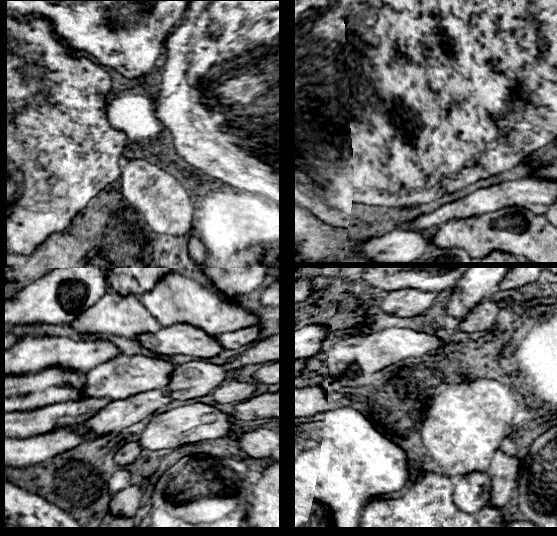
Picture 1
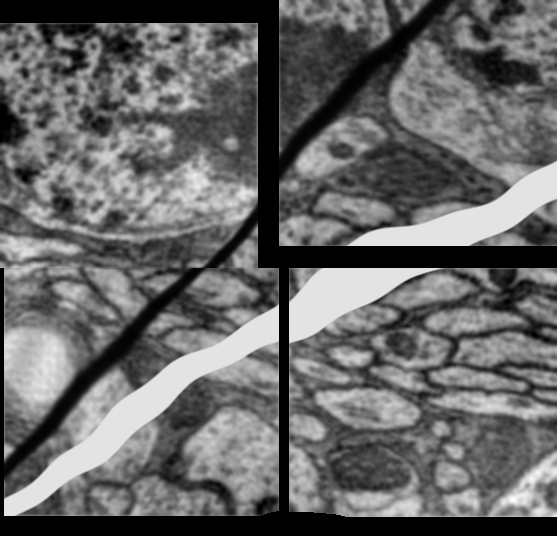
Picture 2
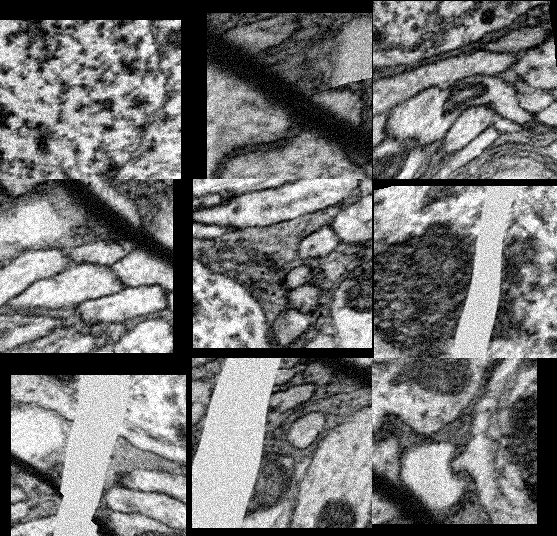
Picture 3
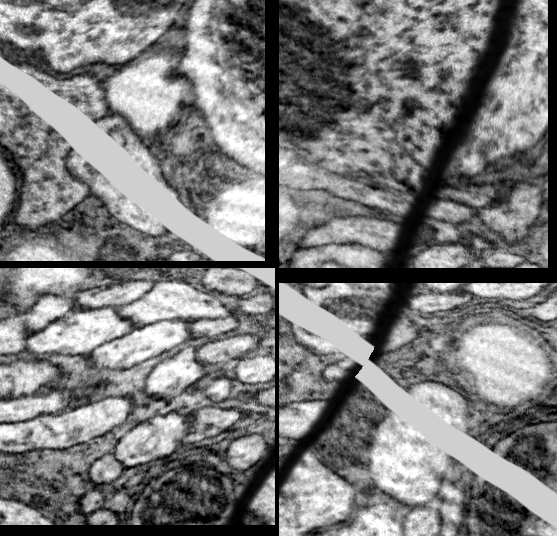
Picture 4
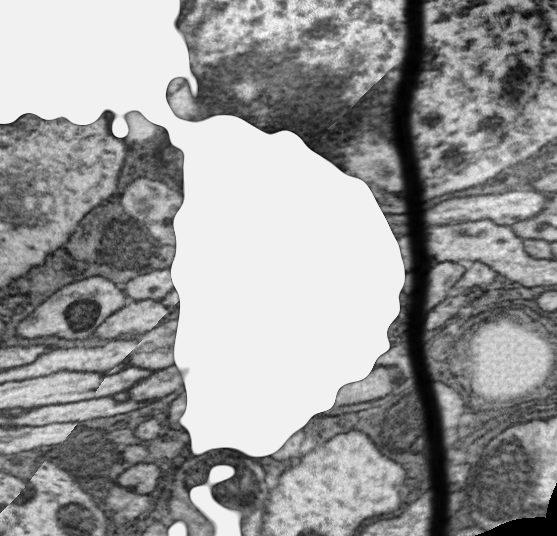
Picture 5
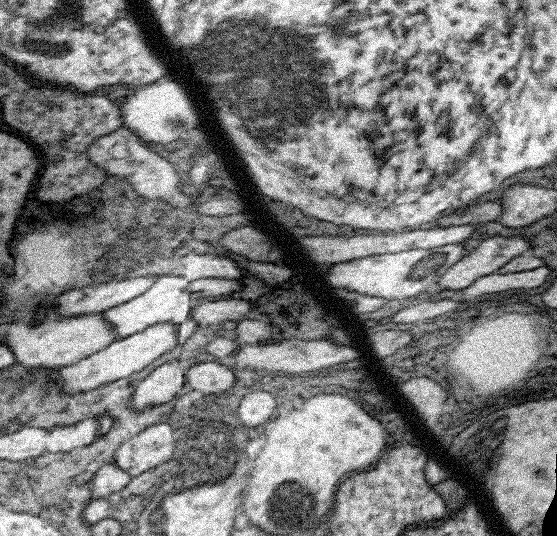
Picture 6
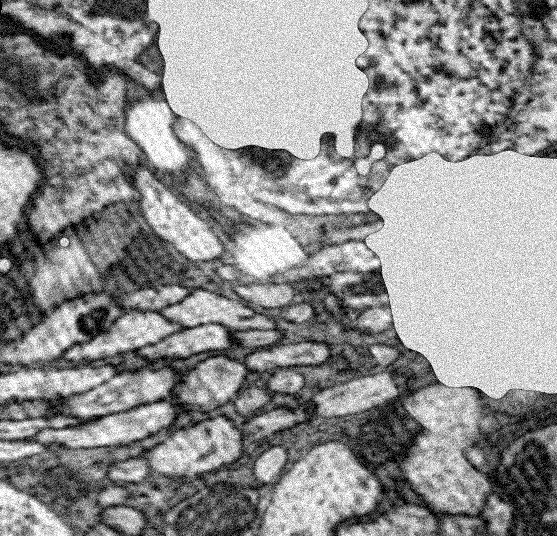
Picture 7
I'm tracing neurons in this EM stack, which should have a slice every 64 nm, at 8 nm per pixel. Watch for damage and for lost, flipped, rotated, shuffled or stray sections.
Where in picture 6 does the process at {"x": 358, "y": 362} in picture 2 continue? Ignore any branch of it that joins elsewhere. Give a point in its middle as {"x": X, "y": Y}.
{"x": 163, "y": 385}

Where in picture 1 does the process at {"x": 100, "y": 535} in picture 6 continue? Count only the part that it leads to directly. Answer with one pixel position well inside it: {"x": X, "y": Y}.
{"x": 125, "y": 502}

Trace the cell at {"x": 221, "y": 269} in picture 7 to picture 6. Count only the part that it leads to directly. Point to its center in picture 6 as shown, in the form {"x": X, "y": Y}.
{"x": 223, "y": 208}

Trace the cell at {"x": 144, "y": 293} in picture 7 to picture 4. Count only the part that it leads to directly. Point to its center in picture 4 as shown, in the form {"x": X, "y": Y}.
{"x": 99, "y": 297}

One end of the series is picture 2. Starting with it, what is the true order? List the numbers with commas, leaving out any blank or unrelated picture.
2, 5, 1, 7, 3, 4, 6

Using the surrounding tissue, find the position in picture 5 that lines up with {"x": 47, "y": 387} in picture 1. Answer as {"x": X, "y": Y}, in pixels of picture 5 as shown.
{"x": 46, "y": 393}

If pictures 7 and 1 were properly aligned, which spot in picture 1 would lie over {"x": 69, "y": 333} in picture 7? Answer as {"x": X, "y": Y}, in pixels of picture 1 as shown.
{"x": 51, "y": 305}

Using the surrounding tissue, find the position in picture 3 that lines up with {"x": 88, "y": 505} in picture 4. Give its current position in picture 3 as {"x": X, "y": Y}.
{"x": 288, "y": 283}

